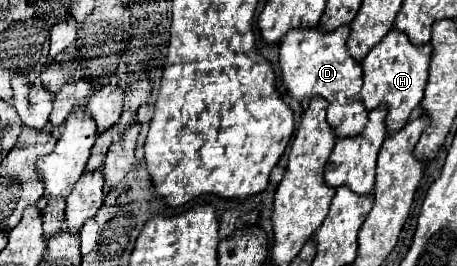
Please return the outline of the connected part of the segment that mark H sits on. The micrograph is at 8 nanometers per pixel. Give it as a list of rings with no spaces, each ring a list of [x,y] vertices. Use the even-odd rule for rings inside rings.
[[[392,28],[362,60],[364,86],[360,98],[364,100],[364,106],[368,110],[374,110],[378,104],[388,106],[388,116],[386,116],[388,134],[400,130],[410,120],[410,114],[420,106],[428,78],[430,54],[432,54],[430,42],[414,46],[404,32]]]

